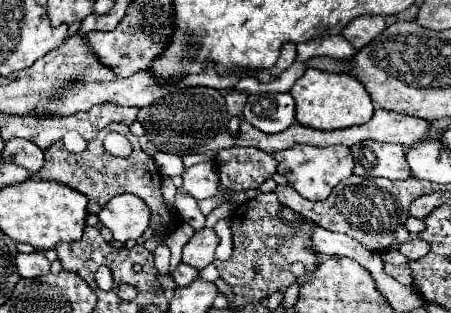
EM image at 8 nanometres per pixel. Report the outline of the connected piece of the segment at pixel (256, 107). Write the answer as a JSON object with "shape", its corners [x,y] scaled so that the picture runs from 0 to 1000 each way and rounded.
{"shape":[[[643,297],[554,304],[541,342],[541,380],[581,425],[616,425],[652,399],[652,316]]]}

